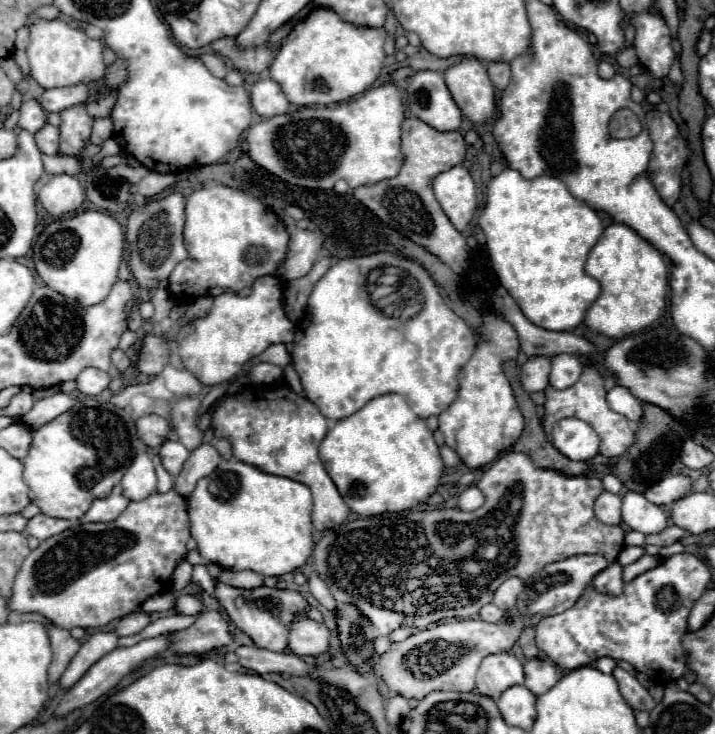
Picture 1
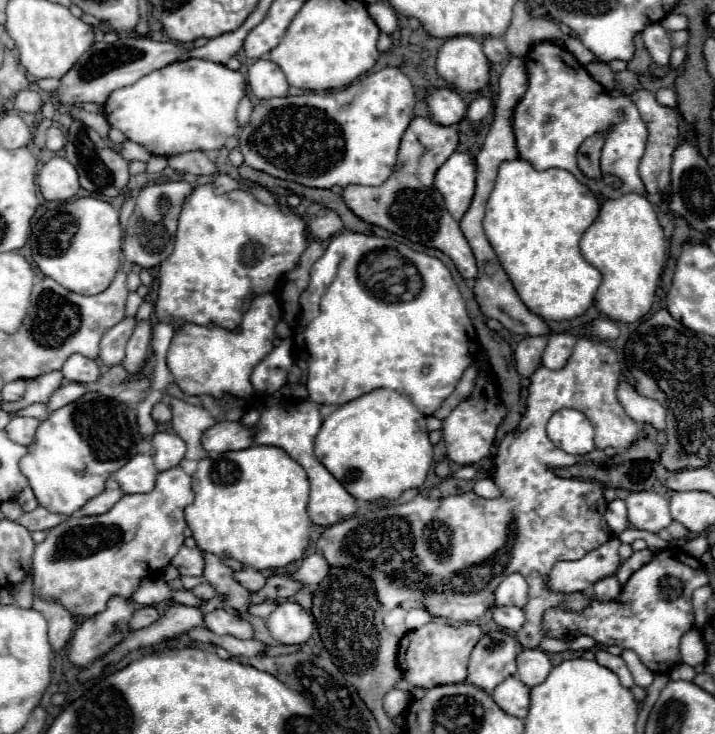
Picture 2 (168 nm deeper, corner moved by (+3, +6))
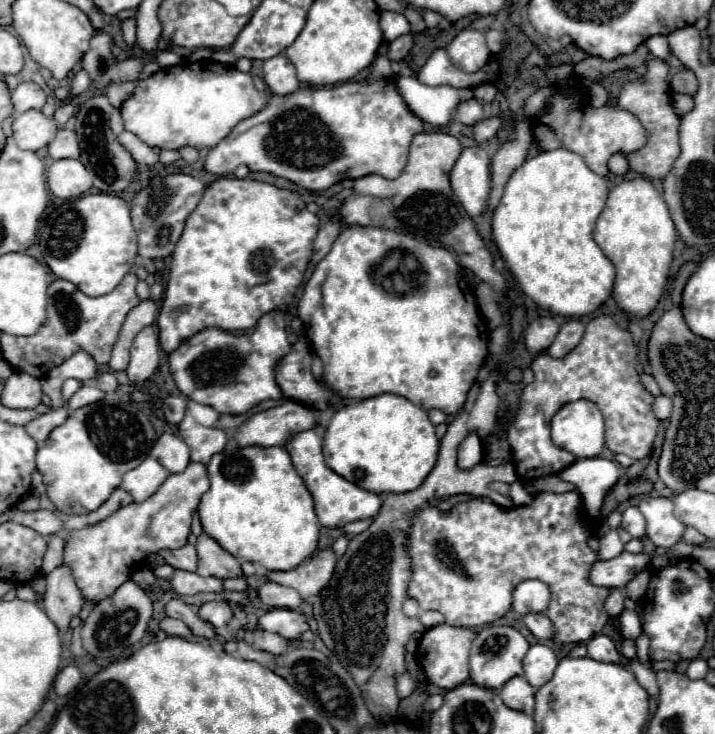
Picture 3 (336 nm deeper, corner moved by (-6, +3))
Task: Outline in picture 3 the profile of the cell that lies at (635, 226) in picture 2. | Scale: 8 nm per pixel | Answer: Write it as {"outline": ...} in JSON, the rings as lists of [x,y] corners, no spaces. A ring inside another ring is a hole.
{"outline":[[[645,178],[621,182],[609,192],[605,210],[597,218],[593,238],[617,270],[613,286],[617,306],[637,318],[649,316],[663,294],[663,286],[667,284],[677,240],[677,230],[671,222],[663,196]]]}

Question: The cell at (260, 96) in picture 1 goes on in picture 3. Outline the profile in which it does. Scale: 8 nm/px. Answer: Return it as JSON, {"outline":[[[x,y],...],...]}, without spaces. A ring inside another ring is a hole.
{"outline":[[[277,54],[263,62],[263,80],[271,94],[287,96],[299,90],[299,80],[295,76],[295,68],[287,60],[285,54]]]}

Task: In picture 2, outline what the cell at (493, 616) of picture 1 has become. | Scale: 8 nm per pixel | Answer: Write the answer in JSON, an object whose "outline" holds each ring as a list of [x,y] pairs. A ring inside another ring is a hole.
{"outline":[[[494,607],[494,621],[502,629],[510,629],[516,633],[526,623],[526,615],[518,607]]]}

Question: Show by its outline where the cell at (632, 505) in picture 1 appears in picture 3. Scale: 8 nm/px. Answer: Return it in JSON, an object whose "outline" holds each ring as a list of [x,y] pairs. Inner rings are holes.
{"outline":[[[643,498],[637,508],[647,520],[647,538],[657,548],[671,548],[681,540],[685,524],[675,518],[671,498]]]}

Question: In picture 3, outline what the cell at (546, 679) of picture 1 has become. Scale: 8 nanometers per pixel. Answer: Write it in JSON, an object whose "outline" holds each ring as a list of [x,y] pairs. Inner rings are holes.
{"outline":[[[535,644],[529,648],[527,656],[523,658],[523,670],[525,678],[533,688],[539,688],[551,680],[551,674],[555,672],[557,656],[549,646]]]}

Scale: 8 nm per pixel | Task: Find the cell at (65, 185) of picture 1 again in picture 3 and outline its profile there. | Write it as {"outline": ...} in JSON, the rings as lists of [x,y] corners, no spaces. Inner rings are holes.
{"outline":[[[55,160],[47,170],[49,190],[63,200],[79,198],[91,188],[91,174],[79,160]]]}

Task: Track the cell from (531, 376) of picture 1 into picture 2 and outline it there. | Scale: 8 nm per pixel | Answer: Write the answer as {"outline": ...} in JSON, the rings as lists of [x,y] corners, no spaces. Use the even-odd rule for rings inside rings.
{"outline":[[[534,335],[534,337],[524,337],[516,345],[514,357],[516,357],[516,369],[520,375],[530,377],[540,367],[546,341],[548,341],[548,335]]]}

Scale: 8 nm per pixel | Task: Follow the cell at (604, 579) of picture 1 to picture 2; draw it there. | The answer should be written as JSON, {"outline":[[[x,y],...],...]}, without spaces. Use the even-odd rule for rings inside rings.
{"outline":[[[606,577],[606,579],[600,579],[598,583],[594,583],[594,597],[600,603],[614,601],[620,595],[620,591],[622,591],[622,587],[616,581],[616,577]]]}

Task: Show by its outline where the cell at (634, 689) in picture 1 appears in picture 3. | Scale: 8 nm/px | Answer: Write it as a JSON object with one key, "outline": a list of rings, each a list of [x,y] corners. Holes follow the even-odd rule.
{"outline":[[[595,636],[591,642],[585,644],[587,646],[587,652],[593,660],[599,660],[599,662],[607,662],[607,664],[623,664],[623,656],[619,654],[615,642],[609,638],[609,636]]]}

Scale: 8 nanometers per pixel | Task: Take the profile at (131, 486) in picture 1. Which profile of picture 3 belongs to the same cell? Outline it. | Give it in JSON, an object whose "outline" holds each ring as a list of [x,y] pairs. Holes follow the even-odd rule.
{"outline":[[[149,450],[147,456],[149,458],[145,458],[137,468],[129,470],[123,476],[123,484],[121,486],[133,496],[135,502],[143,502],[151,494],[155,494],[159,490],[159,486],[169,476],[169,472],[163,470],[163,466],[159,466],[159,462],[151,456],[151,450]]]}

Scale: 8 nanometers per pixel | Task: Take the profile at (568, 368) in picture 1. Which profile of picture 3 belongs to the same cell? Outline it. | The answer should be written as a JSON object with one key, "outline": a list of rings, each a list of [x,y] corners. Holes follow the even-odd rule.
{"outline":[[[569,320],[561,326],[555,342],[547,348],[547,354],[553,358],[563,358],[567,356],[583,338],[583,330],[585,326],[579,320]]]}

